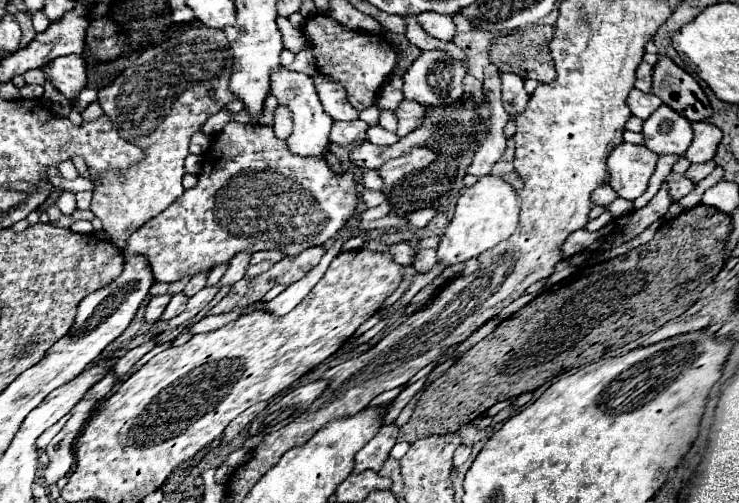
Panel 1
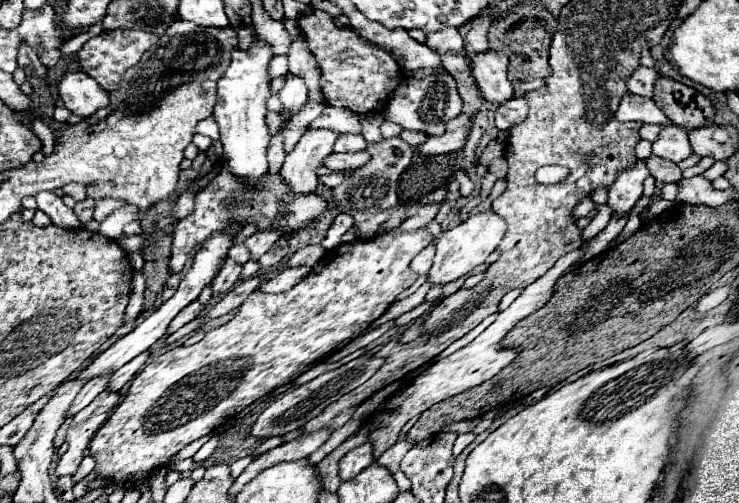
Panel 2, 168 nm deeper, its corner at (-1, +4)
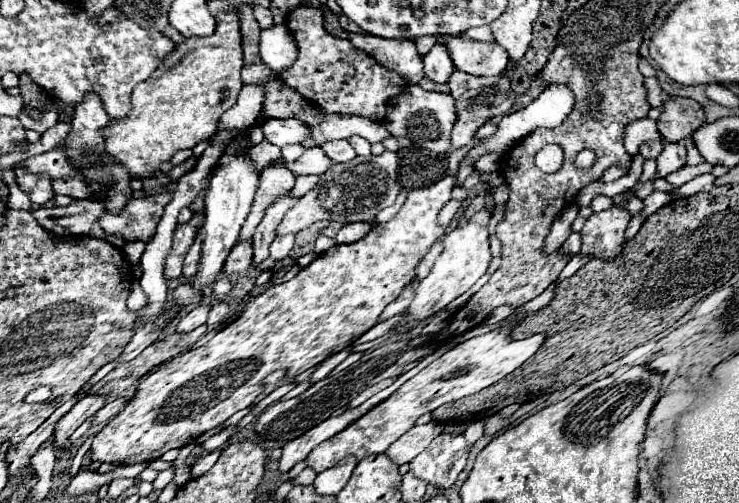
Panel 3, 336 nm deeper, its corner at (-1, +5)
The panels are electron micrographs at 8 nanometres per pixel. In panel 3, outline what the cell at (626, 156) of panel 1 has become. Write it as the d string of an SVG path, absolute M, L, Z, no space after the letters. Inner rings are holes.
M611 207L603 213L593 213L581 229L581 255L613 261L625 247L625 229L629 223L629 211Z

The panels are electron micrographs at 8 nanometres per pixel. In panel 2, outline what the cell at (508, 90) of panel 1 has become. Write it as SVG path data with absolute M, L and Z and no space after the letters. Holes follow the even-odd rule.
M489 50L487 54L471 56L471 72L485 100L503 104L513 98L513 84L507 80L507 58Z

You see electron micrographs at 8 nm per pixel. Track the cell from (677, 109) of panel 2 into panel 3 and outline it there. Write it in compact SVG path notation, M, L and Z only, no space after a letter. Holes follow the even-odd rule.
M667 97L663 103L663 113L657 119L657 129L667 143L679 143L681 139L695 133L703 125L701 107L689 99Z

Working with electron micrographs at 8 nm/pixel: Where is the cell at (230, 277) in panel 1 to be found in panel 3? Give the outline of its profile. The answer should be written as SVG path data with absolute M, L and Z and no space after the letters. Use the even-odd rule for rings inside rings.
M385 151L379 157L355 157L349 163L335 163L325 175L319 177L319 183L305 195L301 201L289 209L283 217L277 235L299 233L301 229L309 227L315 221L339 221L339 223L355 223L355 221L369 221L377 215L379 209L391 205L401 191L397 183L397 153Z

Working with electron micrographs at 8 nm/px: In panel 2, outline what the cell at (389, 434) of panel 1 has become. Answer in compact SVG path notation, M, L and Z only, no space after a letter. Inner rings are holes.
M367 442L367 444L347 452L341 458L341 462L339 462L339 476L341 476L341 480L351 480L359 472L363 472L367 466L371 466L373 462L375 462L375 458L373 458L373 444Z

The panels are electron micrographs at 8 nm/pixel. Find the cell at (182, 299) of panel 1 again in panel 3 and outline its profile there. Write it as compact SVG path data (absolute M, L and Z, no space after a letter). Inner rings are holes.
M197 305L193 309L189 309L181 321L177 323L177 333L187 333L187 331L193 331L197 329L199 325L205 325L207 323L207 315L209 315L209 305Z

